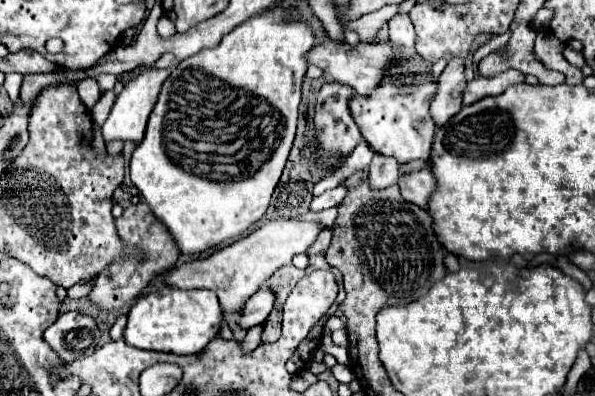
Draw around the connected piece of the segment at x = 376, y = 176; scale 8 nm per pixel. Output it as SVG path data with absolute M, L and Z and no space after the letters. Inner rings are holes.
M373 156L369 166L369 184L373 190L383 190L399 182L399 164L387 156Z

